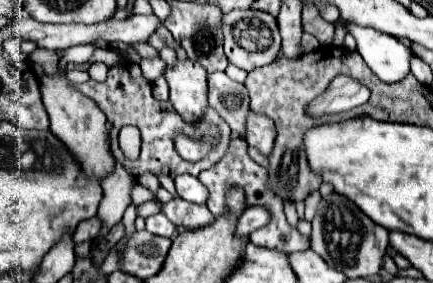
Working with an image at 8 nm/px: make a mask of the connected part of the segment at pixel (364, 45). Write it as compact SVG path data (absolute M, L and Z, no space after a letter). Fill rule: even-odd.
M347 24L347 28L357 40L357 52L379 80L399 82L411 72L413 52L399 38L355 24Z

